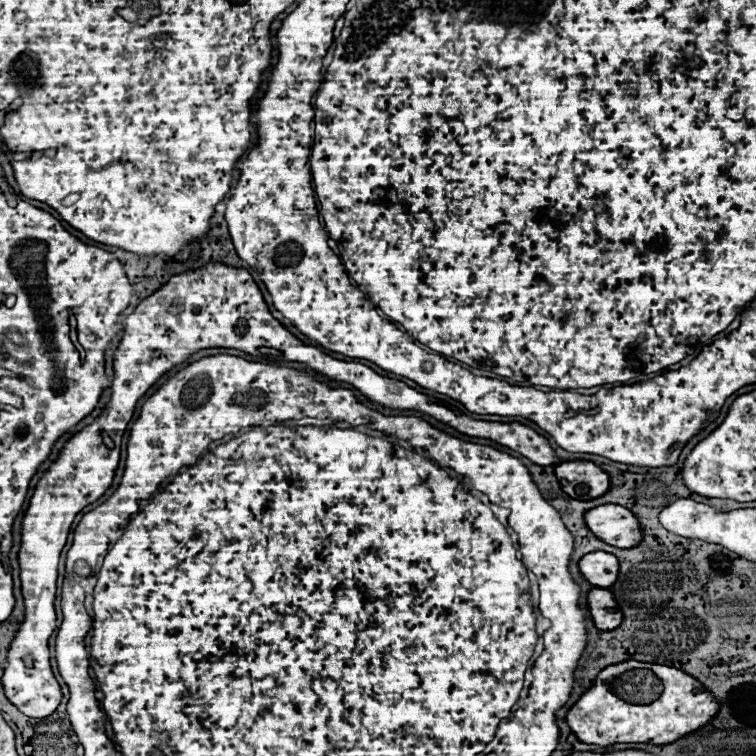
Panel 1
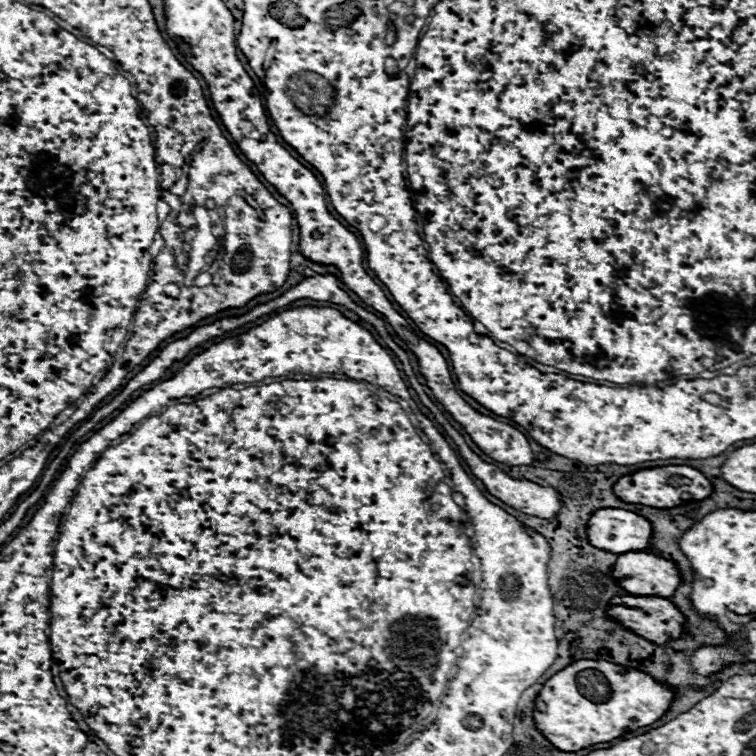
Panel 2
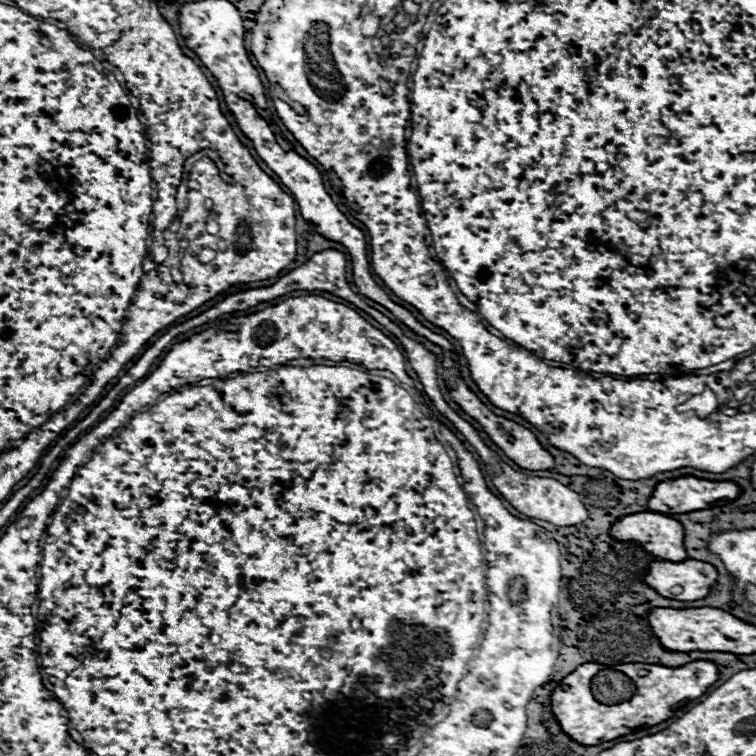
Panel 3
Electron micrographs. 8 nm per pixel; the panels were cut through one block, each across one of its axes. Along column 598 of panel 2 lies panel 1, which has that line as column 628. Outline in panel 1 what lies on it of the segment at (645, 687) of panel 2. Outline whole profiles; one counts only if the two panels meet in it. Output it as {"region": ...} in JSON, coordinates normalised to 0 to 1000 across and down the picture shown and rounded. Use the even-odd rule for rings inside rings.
{"region":[[[820,876],[815,881],[802,881],[791,897],[788,905],[770,918],[770,923],[751,939],[751,958],[757,968],[765,974],[772,984],[791,984],[791,987],[807,987],[817,981],[857,981],[857,984],[878,984],[892,981],[892,976],[902,976],[902,971],[915,971],[918,966],[929,963],[934,955],[944,950],[950,942],[950,926],[929,910],[929,905],[921,897],[913,897],[902,886],[892,886],[877,878],[854,878],[854,876]],[[833,886],[862,886],[878,905],[876,921],[862,931],[828,931],[815,915],[812,902]]]}

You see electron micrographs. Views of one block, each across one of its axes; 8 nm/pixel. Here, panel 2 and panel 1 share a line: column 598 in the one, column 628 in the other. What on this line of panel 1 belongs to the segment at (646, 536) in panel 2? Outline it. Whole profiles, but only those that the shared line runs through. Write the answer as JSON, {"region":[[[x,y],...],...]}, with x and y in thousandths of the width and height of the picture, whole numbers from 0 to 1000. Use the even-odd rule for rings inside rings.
{"region":[[[817,667],[783,672],[775,677],[775,693],[794,714],[815,725],[839,725],[849,714],[844,685]]]}

